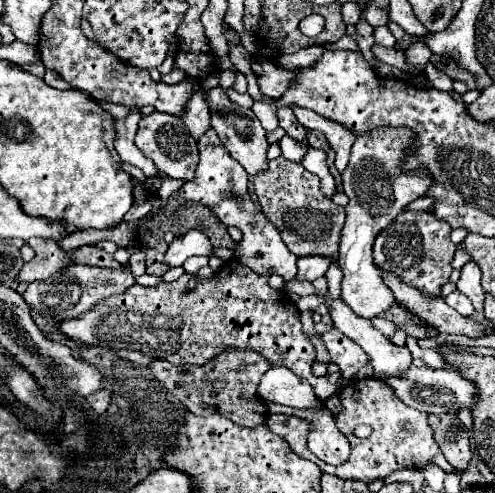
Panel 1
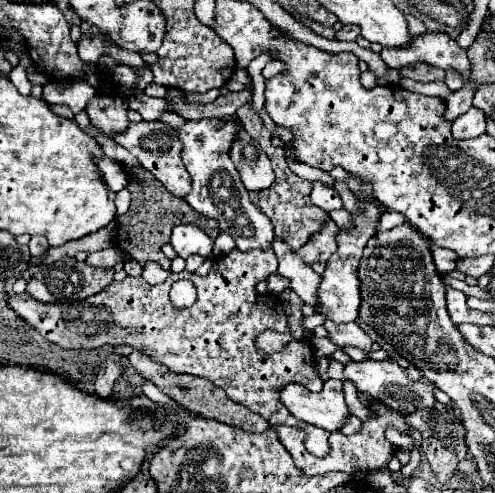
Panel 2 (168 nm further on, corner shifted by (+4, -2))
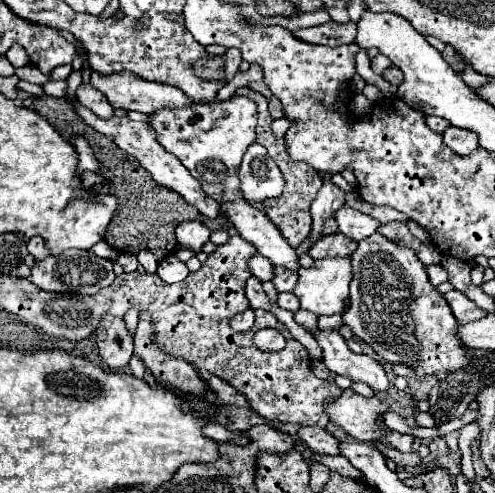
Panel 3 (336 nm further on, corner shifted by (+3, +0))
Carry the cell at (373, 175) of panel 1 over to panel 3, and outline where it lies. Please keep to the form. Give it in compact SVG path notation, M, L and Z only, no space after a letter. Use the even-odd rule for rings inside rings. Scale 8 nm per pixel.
M323 258L317 260L311 268L299 268L297 284L293 294L299 298L303 310L309 310L317 316L321 314L343 314L345 302L349 300L349 282L351 282L351 260L349 258Z

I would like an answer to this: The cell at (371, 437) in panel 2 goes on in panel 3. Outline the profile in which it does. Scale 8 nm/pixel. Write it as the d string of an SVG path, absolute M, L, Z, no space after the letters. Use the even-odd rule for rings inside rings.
M303 426L297 432L297 438L301 438L311 448L313 454L333 454L333 456L339 454L339 442L325 428Z

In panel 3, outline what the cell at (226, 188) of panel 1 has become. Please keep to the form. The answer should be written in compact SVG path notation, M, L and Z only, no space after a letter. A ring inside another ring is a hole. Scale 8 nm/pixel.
M235 96L225 102L215 100L185 108L159 108L151 114L149 126L155 130L157 142L181 160L209 196L217 202L241 198L237 170L243 154L255 142L257 128L257 104L251 98Z

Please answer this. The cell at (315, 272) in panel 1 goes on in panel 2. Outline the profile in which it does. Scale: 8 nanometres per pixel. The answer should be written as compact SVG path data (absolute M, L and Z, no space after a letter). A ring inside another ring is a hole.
M328 222L320 230L320 234L316 234L314 238L310 238L308 244L298 250L300 258L308 266L312 266L316 262L326 262L330 258L330 254L336 252L336 232L338 232L338 226L334 222Z

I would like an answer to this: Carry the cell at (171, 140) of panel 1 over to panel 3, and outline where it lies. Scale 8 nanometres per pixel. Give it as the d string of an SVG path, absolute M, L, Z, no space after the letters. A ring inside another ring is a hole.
M73 106L73 110L75 110L75 112L83 118L83 122L89 124L93 130L97 130L97 132L113 138L115 144L117 144L123 152L131 154L131 156L153 176L153 180L155 180L157 184L161 184L161 186L165 186L165 188L173 188L173 190L175 190L177 194L181 194L189 204L193 204L205 218L209 218L209 220L217 220L217 218L219 218L219 214L221 214L221 212L219 212L219 204L217 204L211 196L207 196L207 194L201 190L201 184L197 184L197 180L189 174L189 170L187 170L173 154L169 154L169 152L155 140L155 132L153 132L153 128L149 128L147 122L133 122L133 120L129 120L129 118L117 118L117 116L111 116L109 120L103 120L103 118L93 116L93 112L89 112L89 108L83 108L83 106Z

